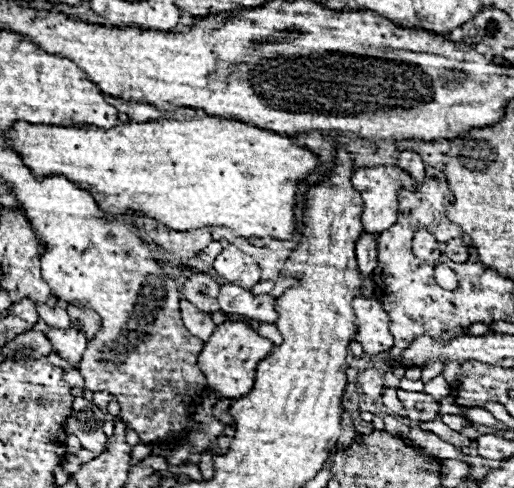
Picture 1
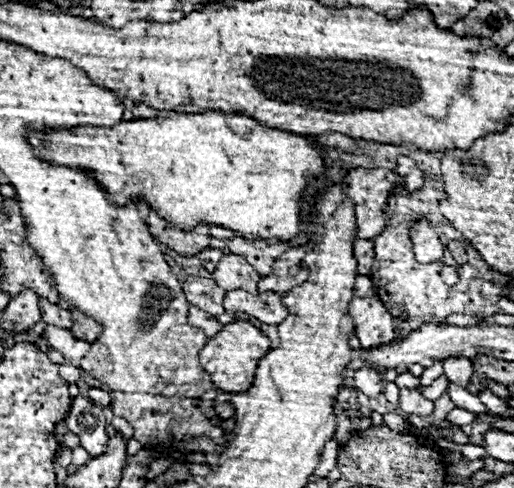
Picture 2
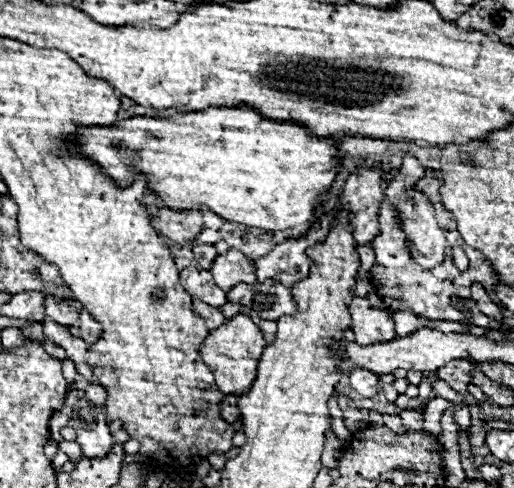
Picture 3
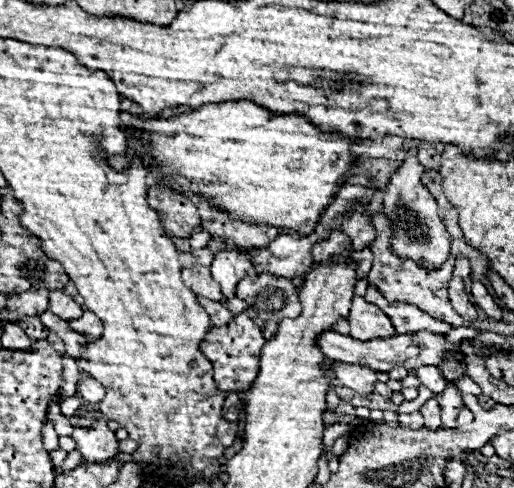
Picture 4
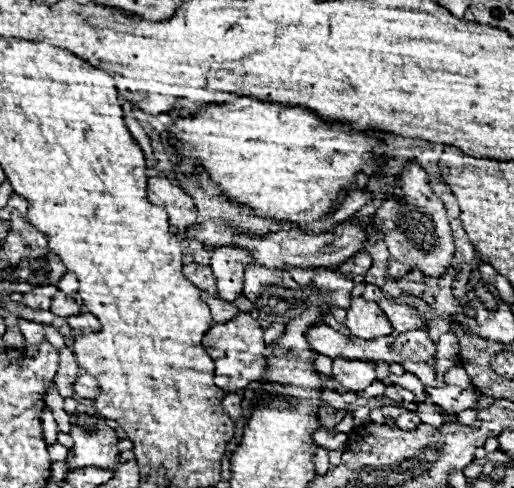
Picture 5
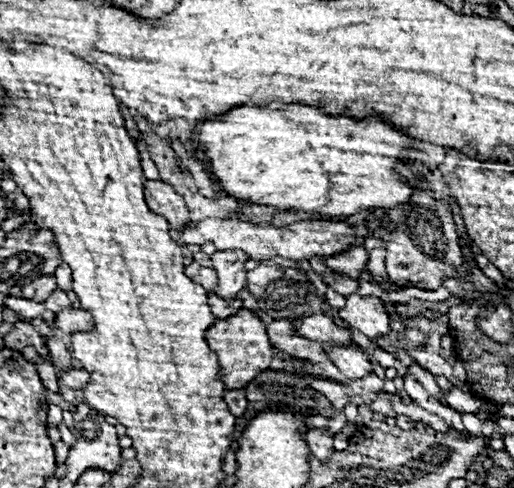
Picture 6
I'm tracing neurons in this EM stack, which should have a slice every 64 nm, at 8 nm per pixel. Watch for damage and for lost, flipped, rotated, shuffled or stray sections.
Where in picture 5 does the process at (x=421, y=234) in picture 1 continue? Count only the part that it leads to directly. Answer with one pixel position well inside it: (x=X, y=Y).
(x=416, y=227)

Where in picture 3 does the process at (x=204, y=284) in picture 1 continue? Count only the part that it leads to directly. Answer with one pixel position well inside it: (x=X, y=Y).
(x=198, y=281)

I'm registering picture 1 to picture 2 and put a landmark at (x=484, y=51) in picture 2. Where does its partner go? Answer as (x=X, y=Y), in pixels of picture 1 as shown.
(x=485, y=50)

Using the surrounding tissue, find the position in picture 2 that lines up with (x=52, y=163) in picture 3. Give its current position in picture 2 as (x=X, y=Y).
(x=57, y=161)

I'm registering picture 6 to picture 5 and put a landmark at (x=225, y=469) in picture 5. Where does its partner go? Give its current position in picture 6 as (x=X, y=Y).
(x=225, y=464)

